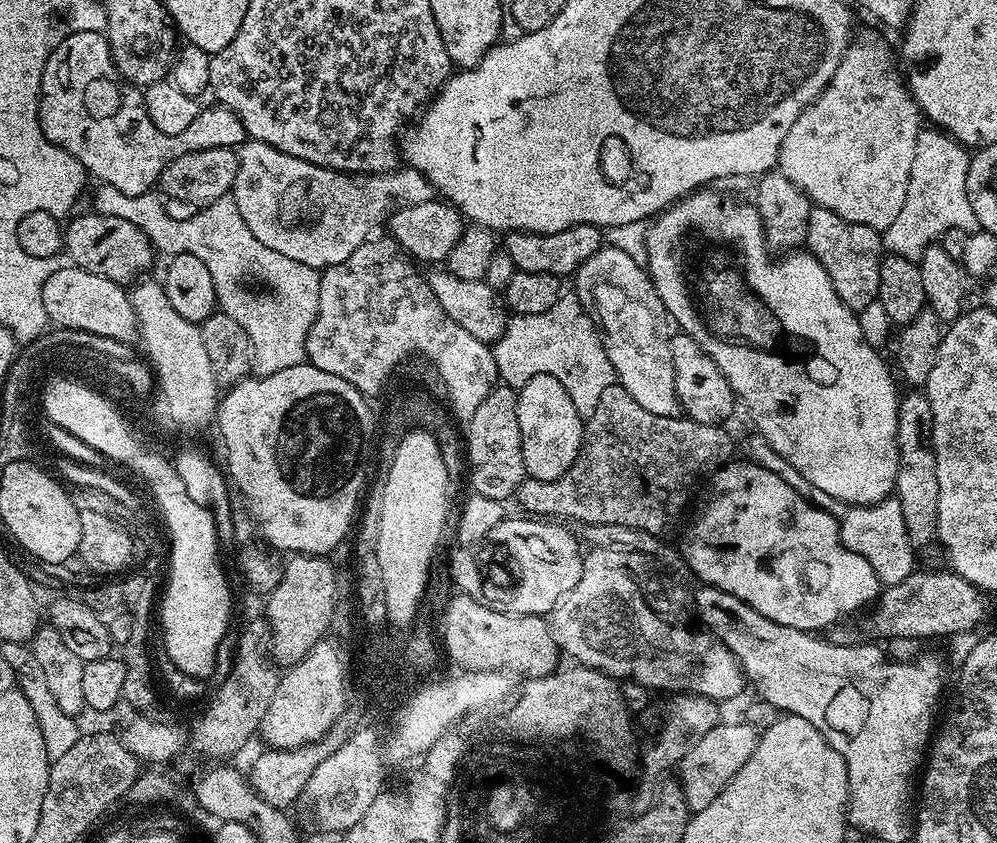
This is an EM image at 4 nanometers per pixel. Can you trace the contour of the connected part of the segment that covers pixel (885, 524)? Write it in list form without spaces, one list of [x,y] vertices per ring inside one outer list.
[[[889,498],[877,504],[857,504],[849,507],[848,513],[839,517],[839,522],[840,537],[846,550],[862,554],[862,558],[870,562],[874,574],[878,574],[881,585],[902,582],[902,578],[906,578],[917,567],[917,553],[908,537],[906,518],[902,518],[899,500]]]

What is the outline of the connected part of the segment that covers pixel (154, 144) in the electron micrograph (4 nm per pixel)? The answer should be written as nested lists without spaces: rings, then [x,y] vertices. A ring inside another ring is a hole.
[[[68,32],[56,45],[42,70],[38,111],[40,128],[46,134],[46,138],[54,146],[78,158],[89,177],[97,176],[95,179],[99,183],[114,186],[114,190],[122,190],[122,194],[142,196],[151,193],[157,187],[162,170],[166,170],[166,166],[170,166],[174,158],[182,158],[182,154],[211,148],[236,150],[245,143],[246,133],[238,114],[222,107],[221,104],[209,104],[209,108],[208,105],[201,107],[198,118],[194,118],[194,122],[190,122],[189,128],[182,130],[182,134],[162,134],[162,130],[158,130],[158,126],[150,122],[150,114],[146,114],[143,91],[120,77],[120,71],[112,60],[107,35],[99,32]]]

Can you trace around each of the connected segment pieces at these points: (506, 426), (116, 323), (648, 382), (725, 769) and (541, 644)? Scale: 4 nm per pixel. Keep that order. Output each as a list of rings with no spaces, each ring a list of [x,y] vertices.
[[[497,386],[486,394],[482,406],[466,422],[466,476],[477,496],[508,502],[526,479],[522,462],[522,430],[518,430],[518,392]]]
[[[61,266],[54,274],[50,274],[50,278],[46,278],[42,286],[42,306],[46,306],[49,321],[61,329],[87,332],[123,342],[135,341],[138,336],[136,312],[132,309],[129,293],[121,285],[110,282],[110,278],[98,278],[98,274],[90,274],[75,266]]]
[[[605,246],[598,250],[598,254],[594,254],[594,258],[586,258],[586,262],[582,262],[582,266],[576,271],[574,283],[574,294],[581,304],[591,309],[598,321],[610,366],[614,366],[617,381],[626,390],[626,394],[630,394],[630,398],[634,398],[634,402],[638,402],[642,410],[650,410],[650,414],[681,415],[680,399],[674,386],[674,325],[666,306],[662,306],[662,298],[658,298],[658,290],[648,274],[647,267],[634,262],[633,258],[622,250]]]
[[[721,722],[714,726],[714,730],[709,730],[702,738],[698,738],[698,742],[694,742],[692,749],[681,758],[678,765],[678,787],[693,813],[706,810],[706,806],[710,806],[710,802],[714,802],[714,798],[722,794],[722,790],[736,777],[738,770],[746,766],[759,741],[760,732],[754,726],[743,722]]]
[[[456,594],[444,605],[442,613],[442,648],[457,664],[457,669],[470,672],[494,672],[503,670],[508,674],[525,676],[551,676],[557,671],[559,660],[562,660],[560,646],[552,633],[551,623],[544,616],[519,616],[509,612],[500,612],[497,608],[486,606],[474,598]]]

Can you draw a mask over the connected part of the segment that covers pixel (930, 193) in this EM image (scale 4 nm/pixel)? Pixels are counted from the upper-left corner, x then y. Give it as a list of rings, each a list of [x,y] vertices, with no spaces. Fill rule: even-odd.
[[[921,129],[914,148],[910,183],[902,211],[882,232],[885,249],[891,255],[906,257],[907,260],[919,261],[926,249],[950,229],[962,229],[969,234],[981,229],[966,191],[966,176],[971,160],[969,151],[941,129],[929,129]]]

